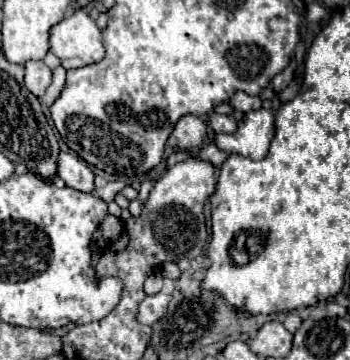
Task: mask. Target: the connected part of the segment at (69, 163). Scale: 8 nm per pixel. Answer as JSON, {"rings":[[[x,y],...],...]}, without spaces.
{"rings":[[[61,153],[59,155],[57,173],[67,183],[67,187],[71,187],[71,189],[85,191],[85,193],[93,191],[93,171],[75,153]]]}

